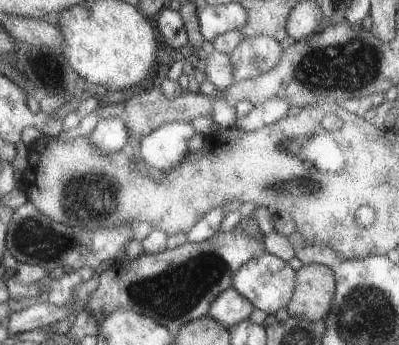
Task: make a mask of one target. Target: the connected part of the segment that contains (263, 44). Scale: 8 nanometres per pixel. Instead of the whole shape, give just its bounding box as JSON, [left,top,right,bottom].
[231,35,281,83]

